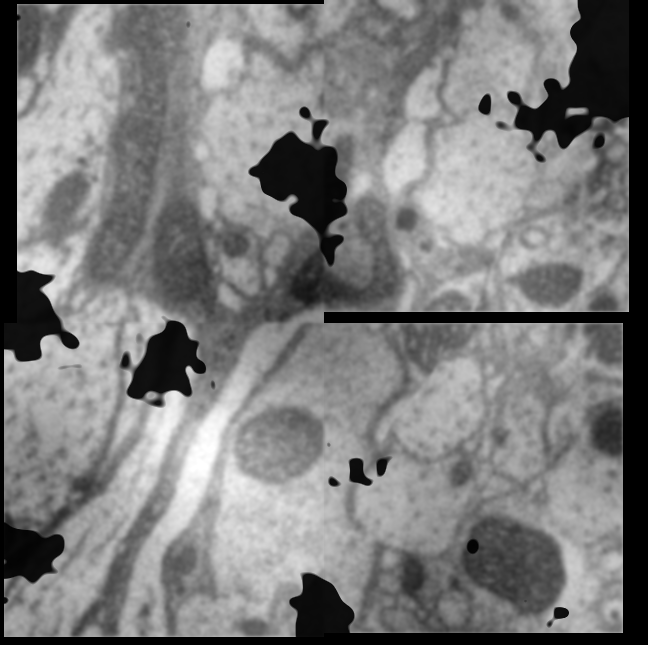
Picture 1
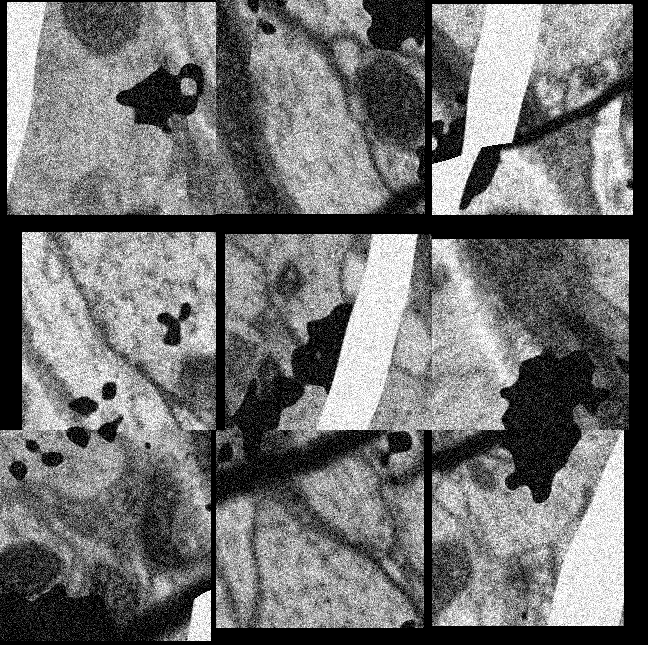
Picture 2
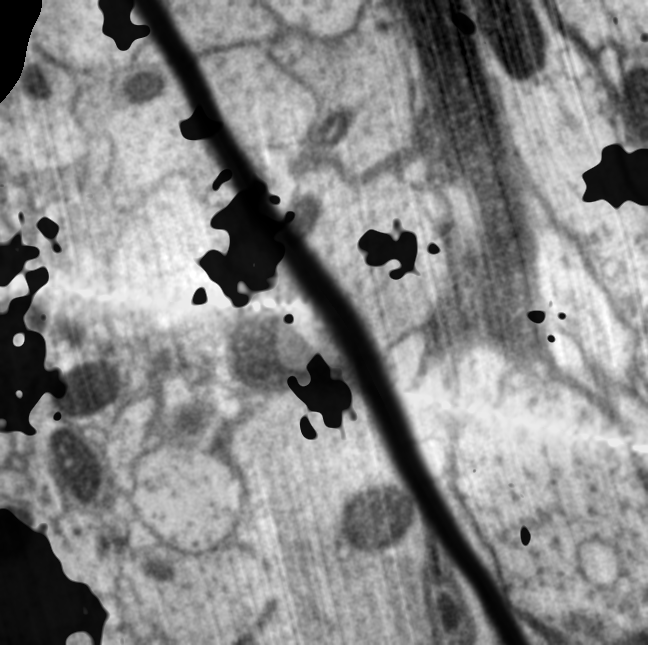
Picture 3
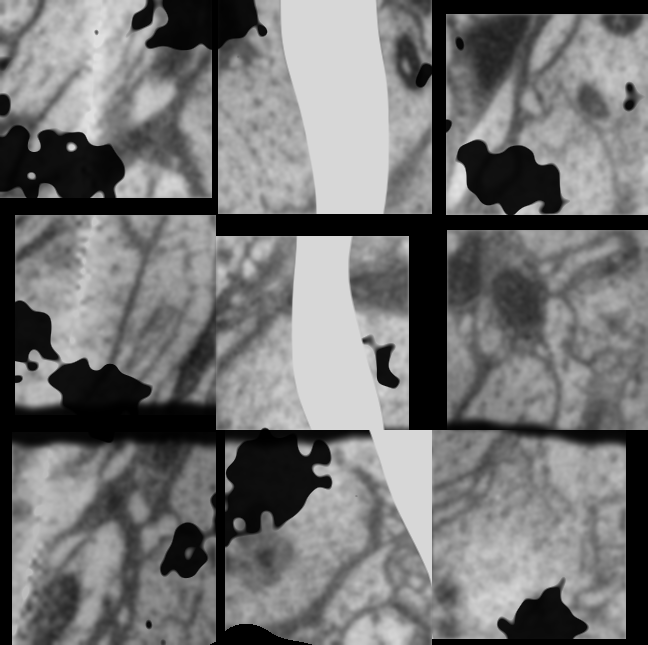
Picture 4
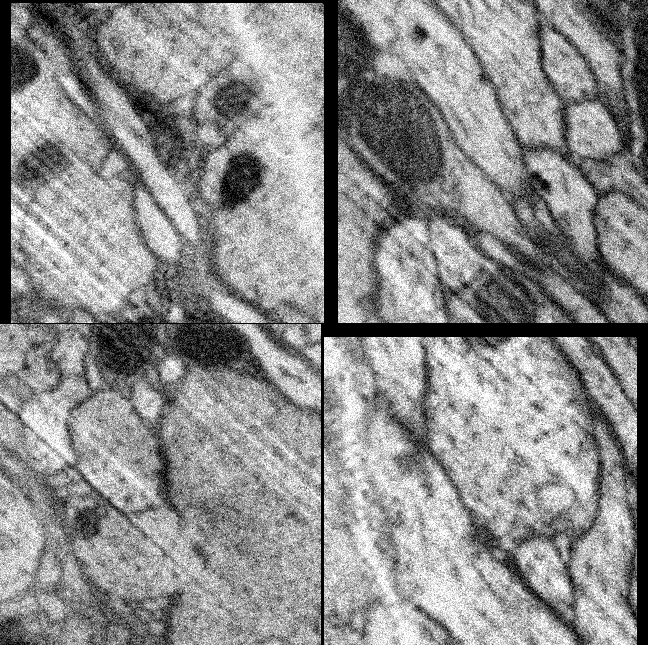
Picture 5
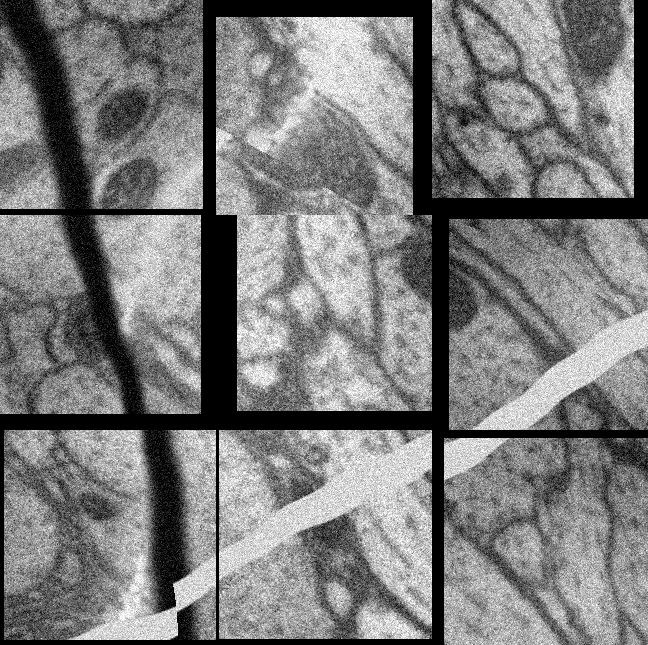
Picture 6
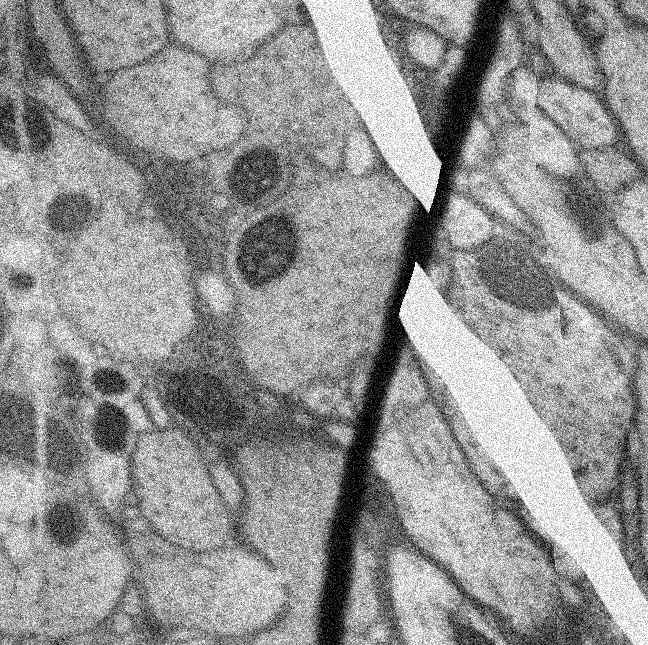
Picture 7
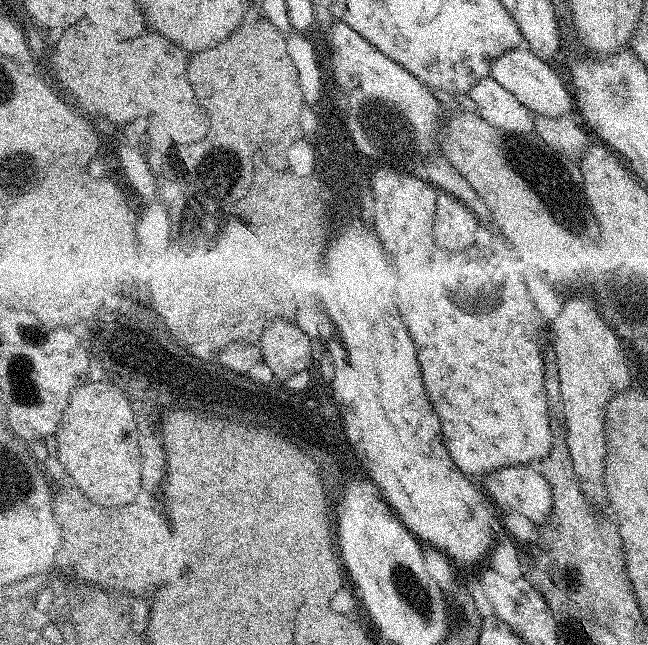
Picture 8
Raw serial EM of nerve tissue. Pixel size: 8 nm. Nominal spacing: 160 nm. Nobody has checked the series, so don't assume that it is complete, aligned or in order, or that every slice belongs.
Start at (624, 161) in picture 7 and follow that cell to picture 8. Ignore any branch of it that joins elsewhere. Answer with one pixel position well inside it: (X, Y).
(559, 133)

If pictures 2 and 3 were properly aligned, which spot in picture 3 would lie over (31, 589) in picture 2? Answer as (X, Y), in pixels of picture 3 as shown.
(88, 398)

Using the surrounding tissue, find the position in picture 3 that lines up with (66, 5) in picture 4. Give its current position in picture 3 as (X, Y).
(589, 149)

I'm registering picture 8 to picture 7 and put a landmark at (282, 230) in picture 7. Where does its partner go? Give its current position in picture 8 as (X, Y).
(248, 213)

